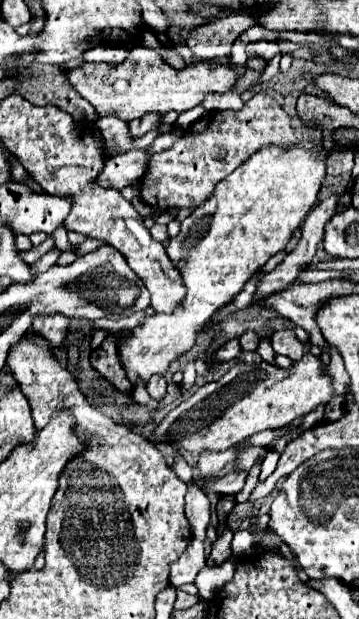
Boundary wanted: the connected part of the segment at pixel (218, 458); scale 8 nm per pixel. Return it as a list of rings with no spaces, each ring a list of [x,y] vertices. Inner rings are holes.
[[[232,448],[224,450],[224,452],[206,452],[202,450],[200,460],[198,460],[198,472],[202,476],[214,476],[218,474],[226,464],[236,460],[236,452]]]

